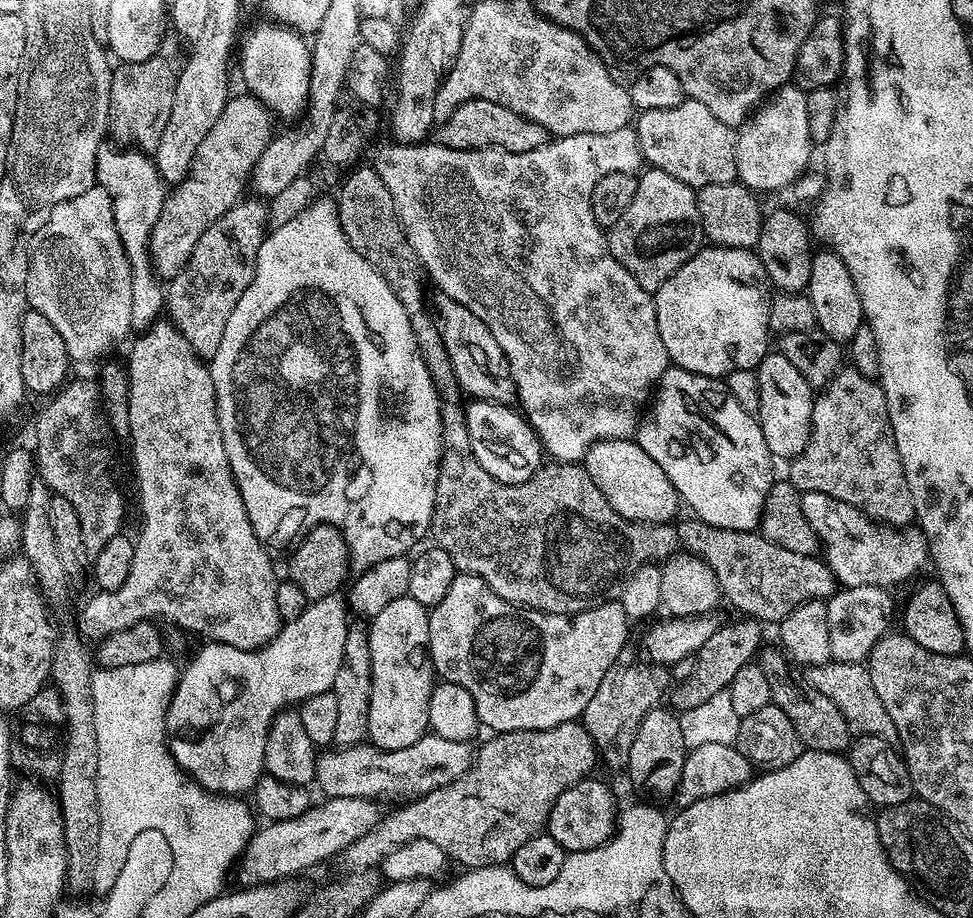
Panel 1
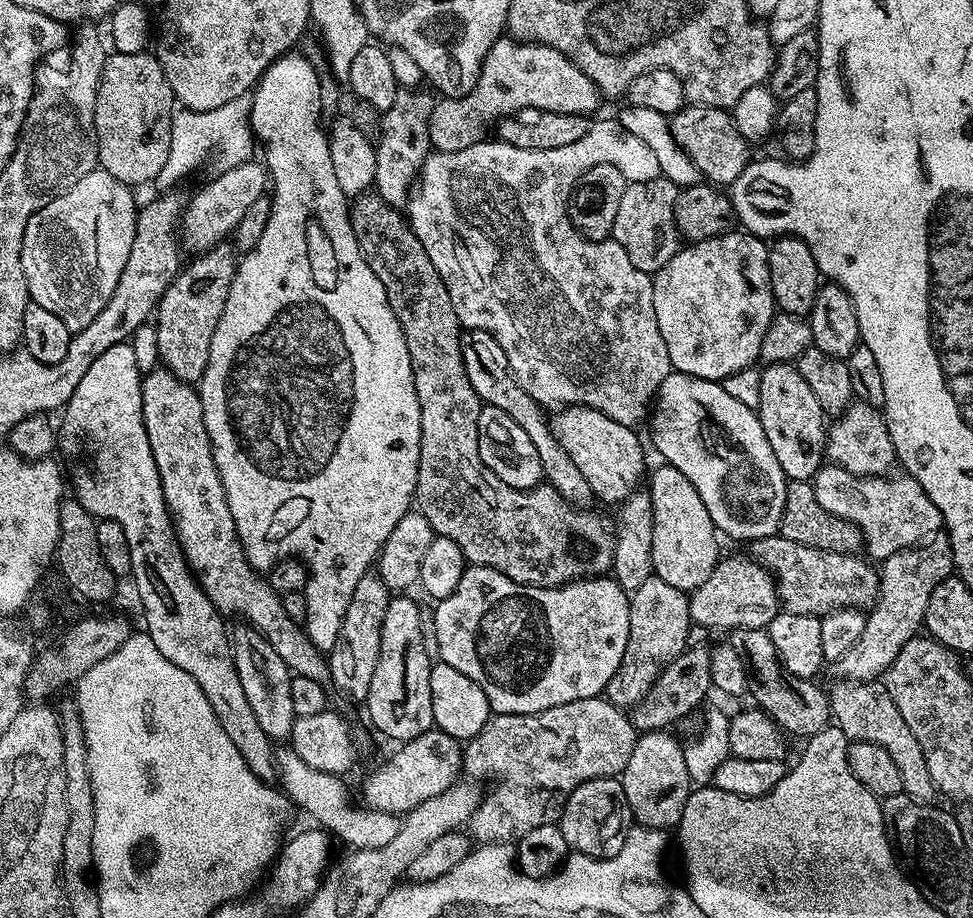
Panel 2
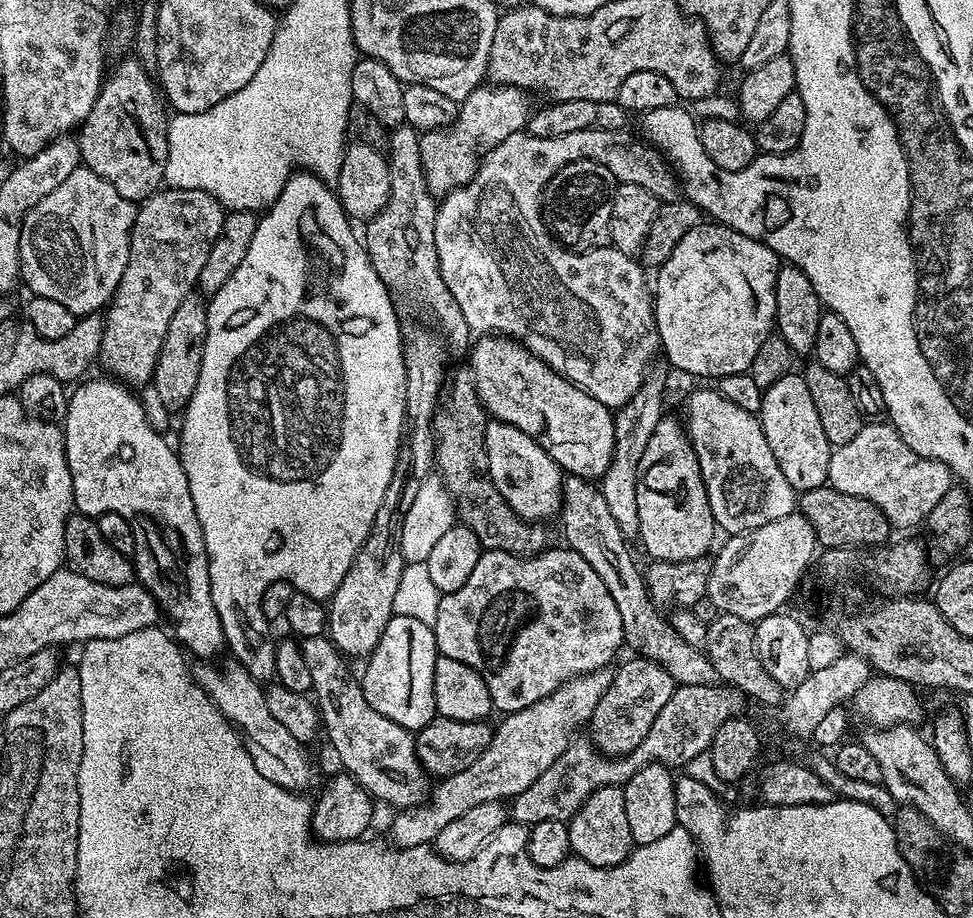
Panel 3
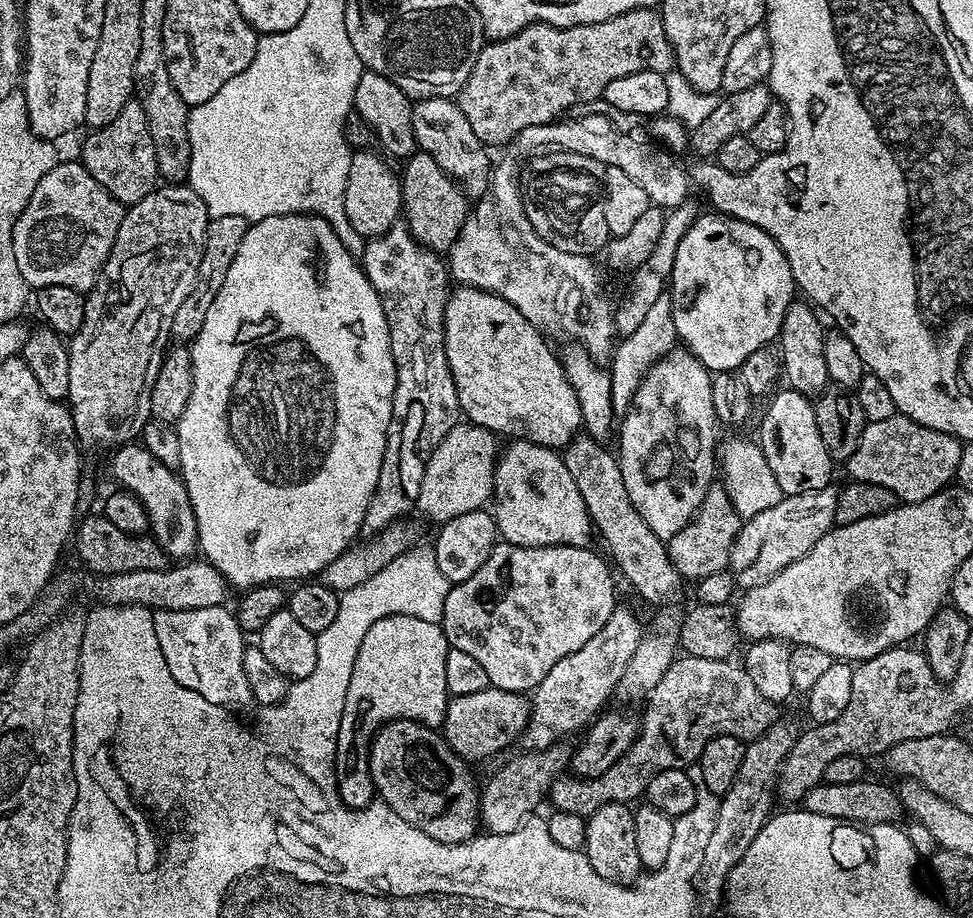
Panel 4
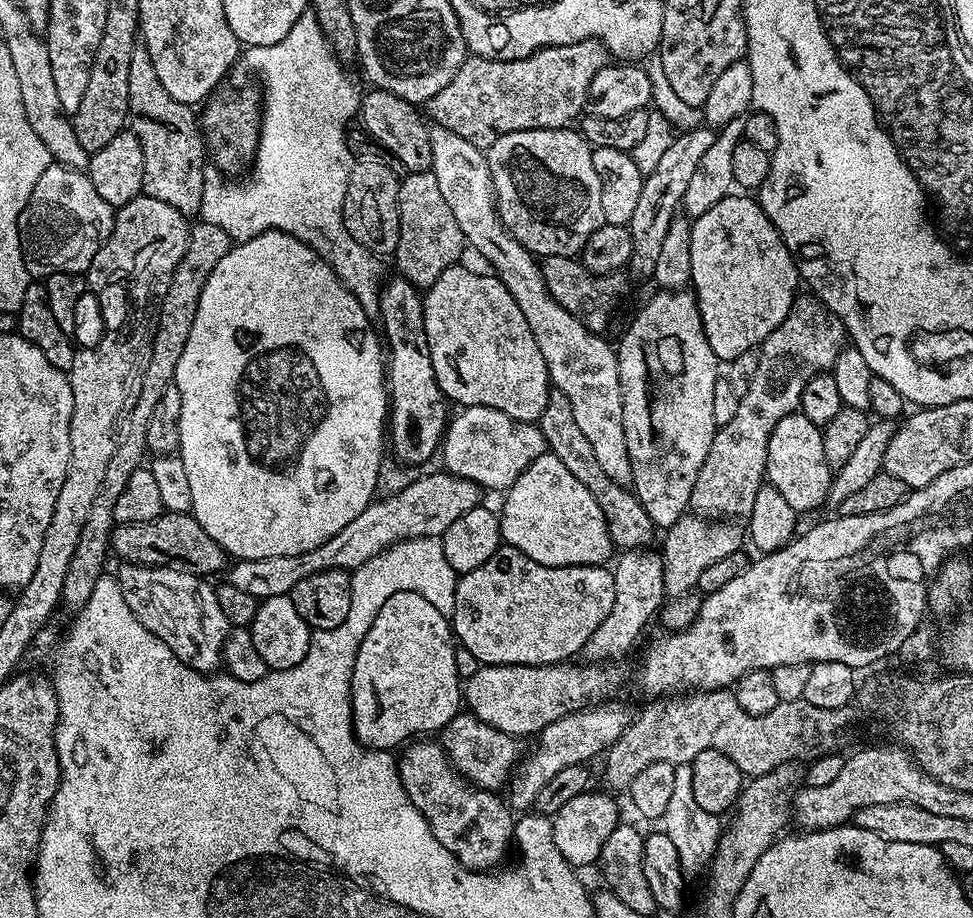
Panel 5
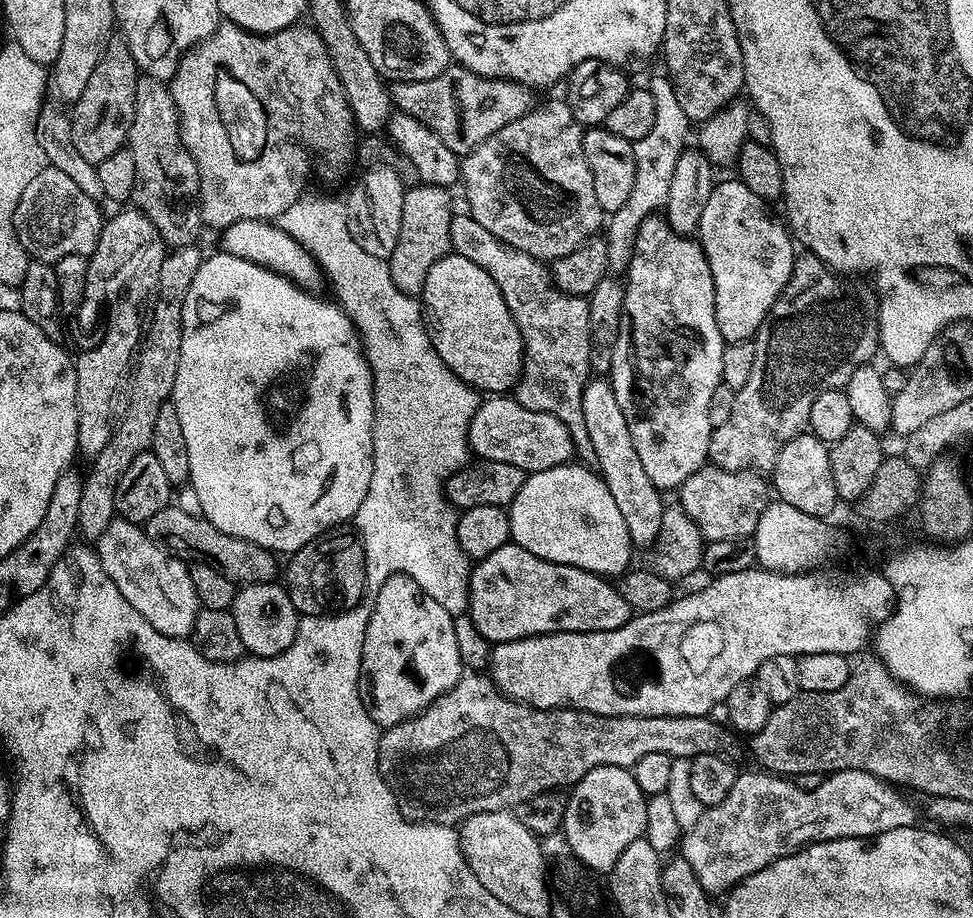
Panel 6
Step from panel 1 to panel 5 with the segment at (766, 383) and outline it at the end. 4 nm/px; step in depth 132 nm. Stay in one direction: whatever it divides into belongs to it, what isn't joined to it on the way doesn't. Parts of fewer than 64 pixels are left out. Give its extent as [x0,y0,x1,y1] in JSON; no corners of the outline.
[767,410,834,514]

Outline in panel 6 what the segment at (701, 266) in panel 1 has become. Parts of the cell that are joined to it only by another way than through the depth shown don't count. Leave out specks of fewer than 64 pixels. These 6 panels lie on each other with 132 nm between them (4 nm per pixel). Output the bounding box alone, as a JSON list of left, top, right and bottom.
[698,178,798,344]

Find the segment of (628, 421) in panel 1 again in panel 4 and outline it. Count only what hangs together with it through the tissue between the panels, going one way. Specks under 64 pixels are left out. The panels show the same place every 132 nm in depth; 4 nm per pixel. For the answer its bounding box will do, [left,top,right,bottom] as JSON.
[446,111,689,362]

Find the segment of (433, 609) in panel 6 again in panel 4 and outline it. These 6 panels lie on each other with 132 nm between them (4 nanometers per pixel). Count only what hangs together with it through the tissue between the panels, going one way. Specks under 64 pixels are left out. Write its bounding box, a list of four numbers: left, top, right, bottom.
[334,612,450,808]

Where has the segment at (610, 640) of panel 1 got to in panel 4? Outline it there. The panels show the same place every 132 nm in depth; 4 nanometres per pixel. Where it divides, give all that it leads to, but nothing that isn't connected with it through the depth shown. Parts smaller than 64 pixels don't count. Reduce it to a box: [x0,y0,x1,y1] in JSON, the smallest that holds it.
[442,542,618,694]

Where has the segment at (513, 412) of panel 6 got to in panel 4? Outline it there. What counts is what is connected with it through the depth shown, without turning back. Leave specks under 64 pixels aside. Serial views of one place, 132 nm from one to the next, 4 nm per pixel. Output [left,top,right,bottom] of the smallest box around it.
[416,422,502,526]

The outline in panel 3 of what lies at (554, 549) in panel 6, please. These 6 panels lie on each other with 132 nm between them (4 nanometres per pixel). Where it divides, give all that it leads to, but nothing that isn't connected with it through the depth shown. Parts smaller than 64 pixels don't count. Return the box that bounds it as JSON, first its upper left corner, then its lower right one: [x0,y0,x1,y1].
[488,419,565,522]

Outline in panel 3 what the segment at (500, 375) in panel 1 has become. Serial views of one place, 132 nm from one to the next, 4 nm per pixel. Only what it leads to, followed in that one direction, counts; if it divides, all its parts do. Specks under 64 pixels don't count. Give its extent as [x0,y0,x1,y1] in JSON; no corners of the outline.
[559,475,718,686]

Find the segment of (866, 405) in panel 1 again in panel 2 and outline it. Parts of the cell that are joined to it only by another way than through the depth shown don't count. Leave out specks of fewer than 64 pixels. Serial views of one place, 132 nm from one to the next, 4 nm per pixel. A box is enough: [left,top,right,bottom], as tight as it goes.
[824,402,897,477]

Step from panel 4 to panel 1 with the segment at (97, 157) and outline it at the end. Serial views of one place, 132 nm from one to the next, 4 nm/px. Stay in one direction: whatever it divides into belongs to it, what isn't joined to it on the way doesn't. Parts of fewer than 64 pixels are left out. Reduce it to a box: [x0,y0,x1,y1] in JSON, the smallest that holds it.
[108,54,177,154]

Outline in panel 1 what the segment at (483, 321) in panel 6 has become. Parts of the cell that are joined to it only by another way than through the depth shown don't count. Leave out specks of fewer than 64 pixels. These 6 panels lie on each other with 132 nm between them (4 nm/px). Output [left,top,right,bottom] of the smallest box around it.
[582,439,682,525]

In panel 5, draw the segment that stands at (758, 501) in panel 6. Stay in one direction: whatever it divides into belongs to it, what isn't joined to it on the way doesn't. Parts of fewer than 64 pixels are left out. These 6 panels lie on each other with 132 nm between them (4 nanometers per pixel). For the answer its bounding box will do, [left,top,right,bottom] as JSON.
[663,514,746,597]

